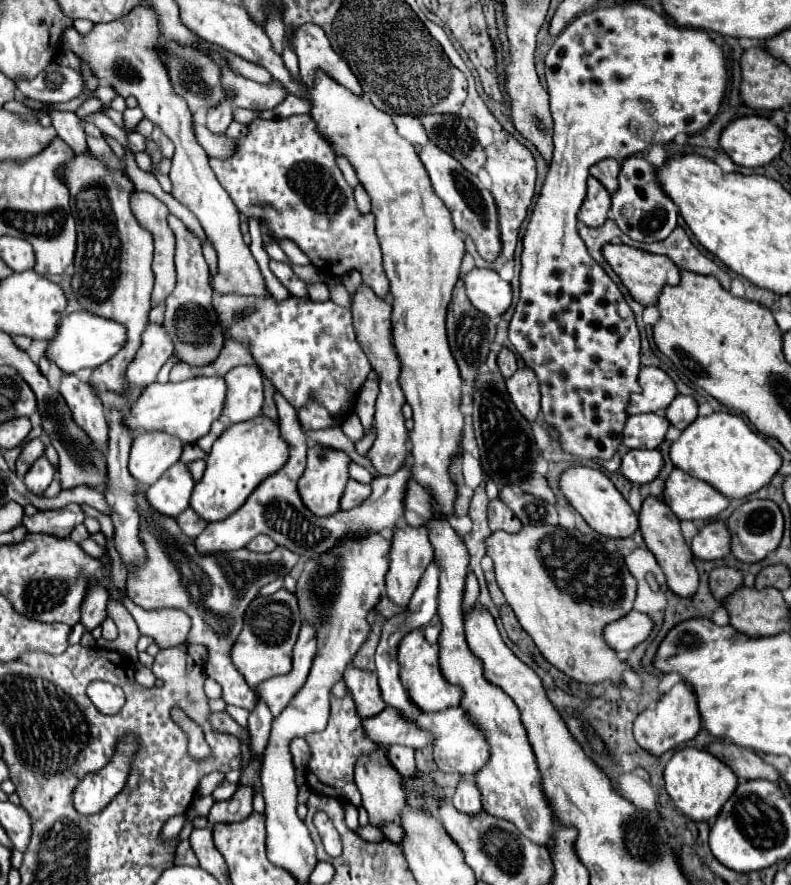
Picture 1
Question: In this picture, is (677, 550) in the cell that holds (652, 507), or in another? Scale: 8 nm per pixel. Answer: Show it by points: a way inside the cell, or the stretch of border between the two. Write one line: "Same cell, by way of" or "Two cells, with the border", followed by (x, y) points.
Same cell, by way of (675, 549)

